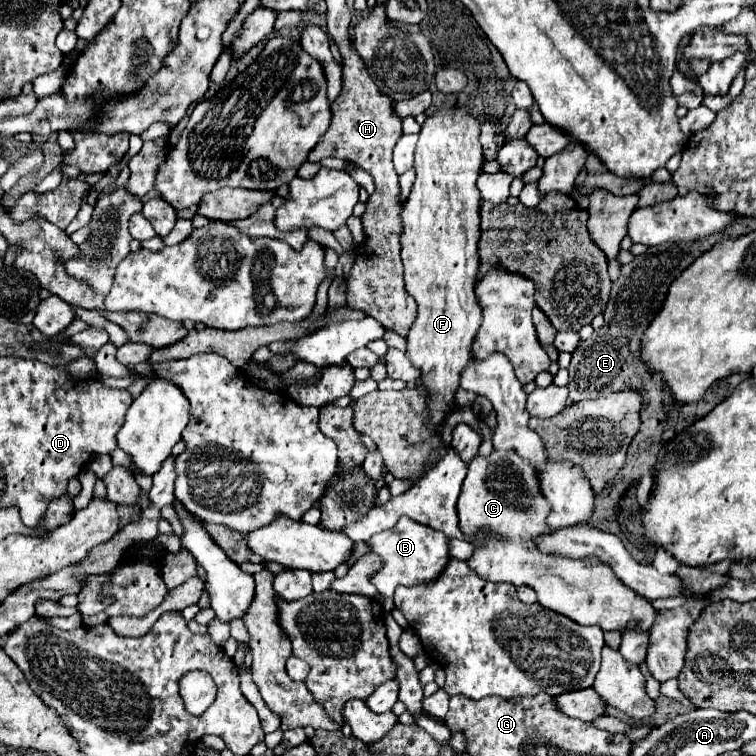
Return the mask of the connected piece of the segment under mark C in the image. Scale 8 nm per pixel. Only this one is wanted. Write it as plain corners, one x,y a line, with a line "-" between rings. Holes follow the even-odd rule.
494,449
488,457
476,455
474,461
470,461
468,465
468,475
464,479
456,507
460,517
460,529
464,535
472,539
470,543
474,547
474,555
466,563
480,577
490,581
508,581
512,585
530,585
538,593
538,601
546,609
566,615
580,625
598,625
604,631
624,631
624,627
628,627
630,623
630,597
632,597
632,621
638,623
638,631
648,631
656,621
660,609
652,607
650,599
632,593
628,585
622,585
622,581
618,581
618,577
610,573
610,567
602,565
598,557
568,559
568,557
550,557
548,553
538,553
538,545
534,545
530,537
538,537
538,533
554,533
552,529
546,529
550,503
546,501
546,497
542,497
542,491
538,489
538,469
534,469
530,461
518,457
516,453
506,453
506,449
504,451
-
482,529
490,529
490,535
484,539
478,537

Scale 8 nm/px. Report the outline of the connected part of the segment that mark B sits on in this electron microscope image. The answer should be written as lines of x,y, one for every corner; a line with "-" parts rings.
400,517
400,521
382,533
376,533
374,537
370,537
368,547
370,553
376,553
382,559
382,569
378,569
378,573
374,573
372,585
376,585
378,593
386,597
384,603
384,611
392,611
392,595
394,589
398,585
418,585
418,583
430,583
434,581
442,569
446,567
450,555
448,555
448,537
444,533
438,533
436,529
428,529
426,525
418,525
416,521
410,521
410,517

